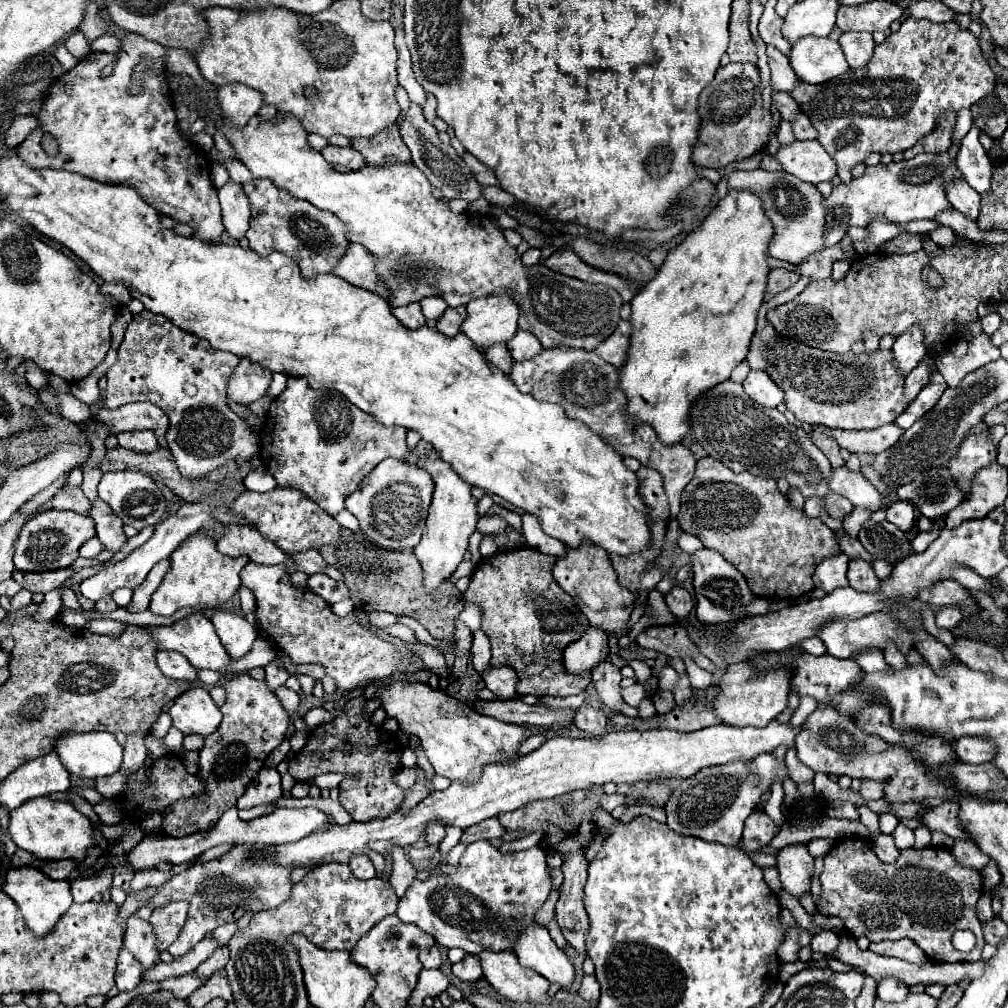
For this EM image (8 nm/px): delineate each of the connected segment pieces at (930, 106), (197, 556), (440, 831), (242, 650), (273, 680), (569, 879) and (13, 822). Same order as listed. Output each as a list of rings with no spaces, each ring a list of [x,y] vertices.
[[[908,16],[896,32],[892,32],[882,44],[874,46],[872,60],[866,68],[856,68],[844,72],[836,80],[824,84],[800,84],[792,98],[800,104],[802,112],[810,118],[814,128],[818,130],[818,142],[826,148],[826,152],[838,164],[838,176],[844,184],[852,180],[852,166],[864,162],[870,152],[904,152],[912,148],[922,136],[934,130],[936,118],[948,110],[970,108],[974,102],[988,96],[996,86],[996,76],[982,56],[978,38],[962,30],[956,22],[930,22],[926,18],[916,20]]]
[[[190,536],[170,556],[170,570],[162,584],[152,594],[148,610],[158,616],[172,616],[182,608],[210,608],[218,610],[234,598],[240,588],[240,570],[248,564],[248,558],[230,558],[216,550],[216,542],[210,536]]]
[[[438,822],[430,824],[428,830],[426,830],[426,842],[428,842],[428,846],[436,846],[436,848],[438,848],[438,844],[442,842],[444,836],[446,836],[446,830],[444,830],[444,826],[440,826]]]
[[[218,610],[212,616],[212,624],[216,628],[216,634],[222,640],[222,646],[234,660],[244,658],[250,652],[252,642],[258,638],[256,626],[234,612]]]
[[[270,662],[266,668],[266,684],[268,684],[268,688],[270,690],[276,690],[278,686],[282,686],[286,680],[288,680],[288,672],[286,672],[286,668],[282,666],[282,664],[278,664],[278,662]]]
[[[572,854],[564,860],[564,888],[556,902],[556,922],[566,942],[576,952],[586,952],[586,932],[590,928],[588,912],[584,908],[584,884],[586,884],[588,860],[582,854]]]
[[[48,796],[32,798],[28,800],[28,804],[22,804],[20,808],[10,812],[10,836],[18,848],[28,850],[42,860],[72,858],[84,862],[86,848],[94,846],[90,820],[80,814],[70,802],[52,800]]]

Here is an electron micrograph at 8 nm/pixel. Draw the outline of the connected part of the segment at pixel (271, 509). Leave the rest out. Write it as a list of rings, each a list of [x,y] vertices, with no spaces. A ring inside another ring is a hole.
[[[276,486],[270,492],[252,492],[246,490],[242,496],[238,496],[232,504],[232,514],[240,516],[248,524],[252,524],[266,540],[274,542],[280,546],[284,552],[294,554],[294,552],[306,552],[310,548],[322,548],[330,544],[334,538],[340,536],[342,526],[328,516],[314,500],[304,496],[304,492],[296,488],[280,488]]]

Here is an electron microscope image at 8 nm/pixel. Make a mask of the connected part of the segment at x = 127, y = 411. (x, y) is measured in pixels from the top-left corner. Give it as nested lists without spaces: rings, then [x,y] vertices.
[[[134,402],[120,406],[116,410],[102,408],[96,416],[100,424],[108,426],[110,436],[116,436],[126,430],[152,430],[162,448],[167,447],[165,433],[169,426],[169,419],[166,414],[150,402]]]

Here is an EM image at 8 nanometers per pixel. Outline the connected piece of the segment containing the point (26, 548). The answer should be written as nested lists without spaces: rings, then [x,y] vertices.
[[[70,510],[42,512],[32,520],[28,520],[28,524],[24,524],[24,528],[20,530],[14,548],[14,566],[22,572],[46,572],[46,570],[68,568],[78,558],[80,546],[92,536],[96,536],[96,532],[94,532],[94,520],[90,516],[82,516]]]

